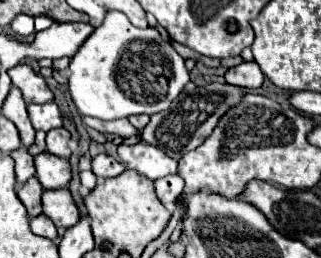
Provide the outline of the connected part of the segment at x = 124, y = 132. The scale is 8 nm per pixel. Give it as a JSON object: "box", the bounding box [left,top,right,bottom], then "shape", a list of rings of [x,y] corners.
{"box":[84,118,140,138],"shape":[[[84,118],[84,122],[90,128],[96,128],[100,132],[108,132],[108,134],[116,134],[120,138],[132,138],[132,136],[138,136],[140,134],[126,118],[110,120],[110,122],[102,122],[102,120],[96,120],[96,118]]]}

